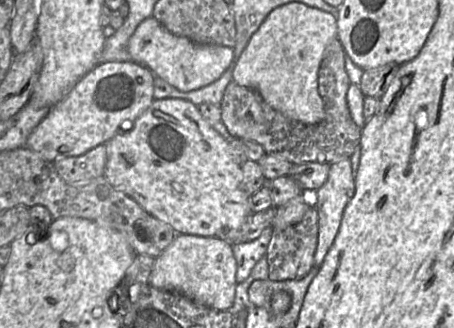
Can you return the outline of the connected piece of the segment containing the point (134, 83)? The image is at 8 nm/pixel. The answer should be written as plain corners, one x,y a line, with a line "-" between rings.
134,61
99,63
85,75
42,119
29,135
26,146
42,158
54,162
59,158
81,156
89,150
111,140
119,131
133,123
152,104
155,75

